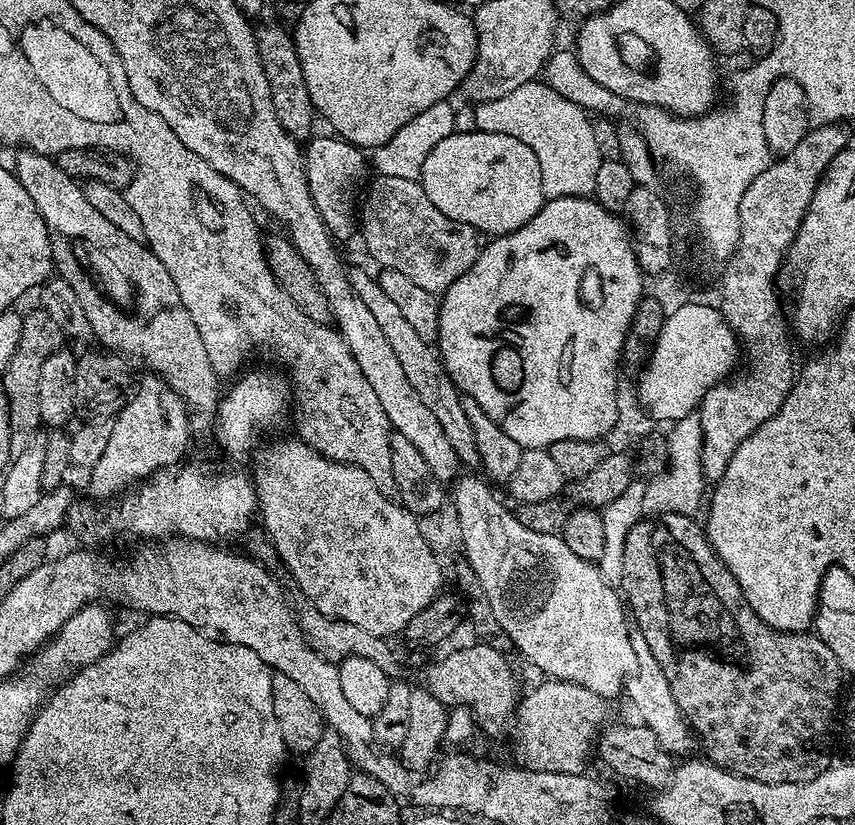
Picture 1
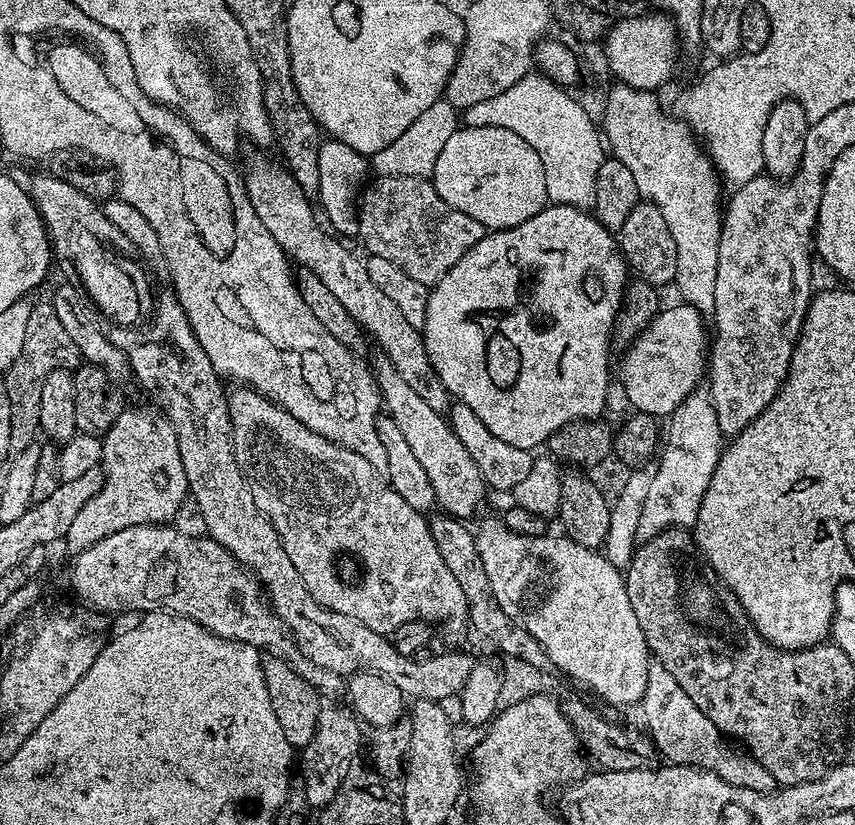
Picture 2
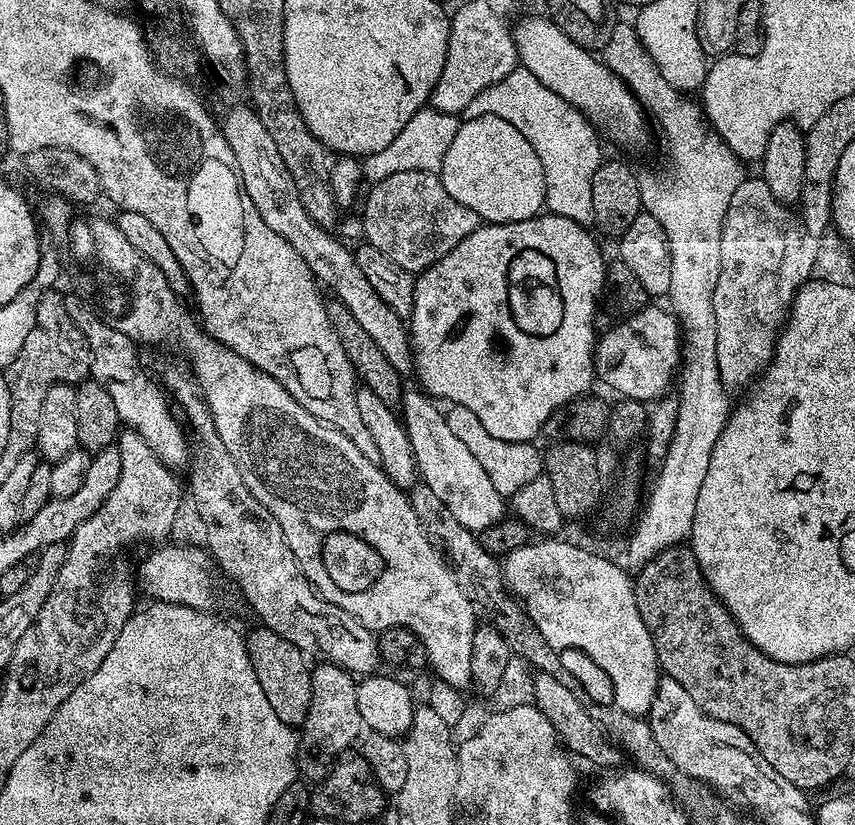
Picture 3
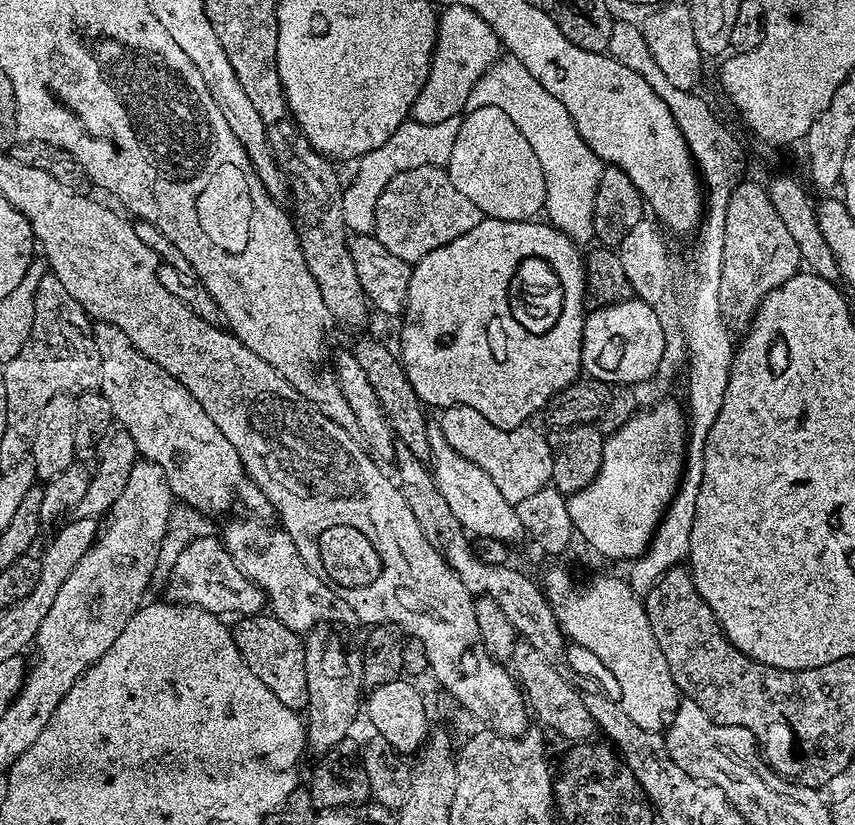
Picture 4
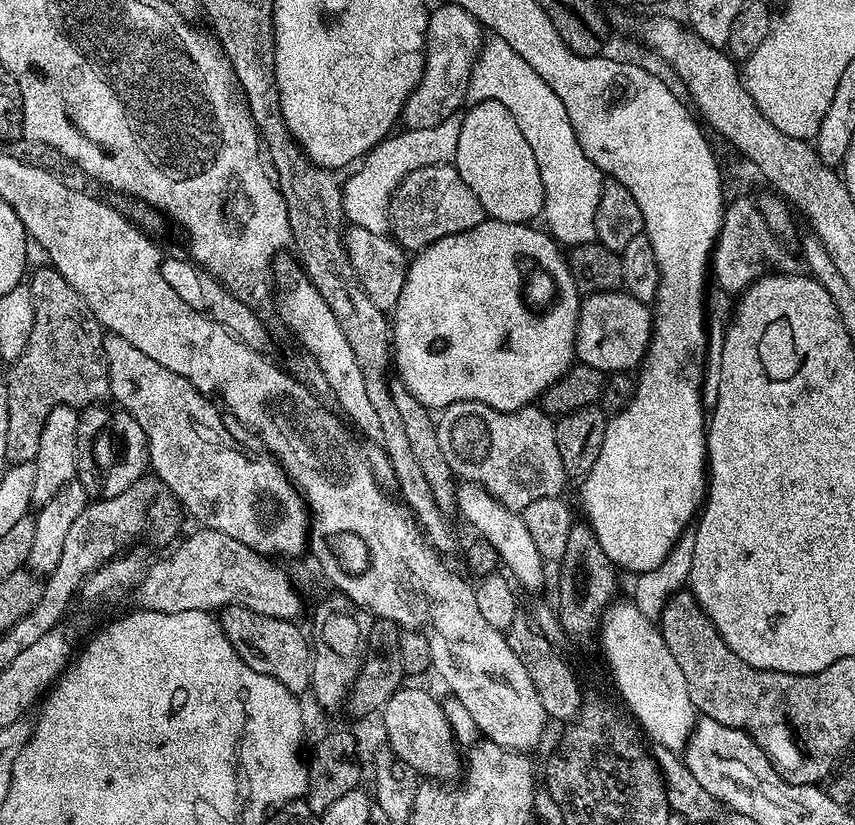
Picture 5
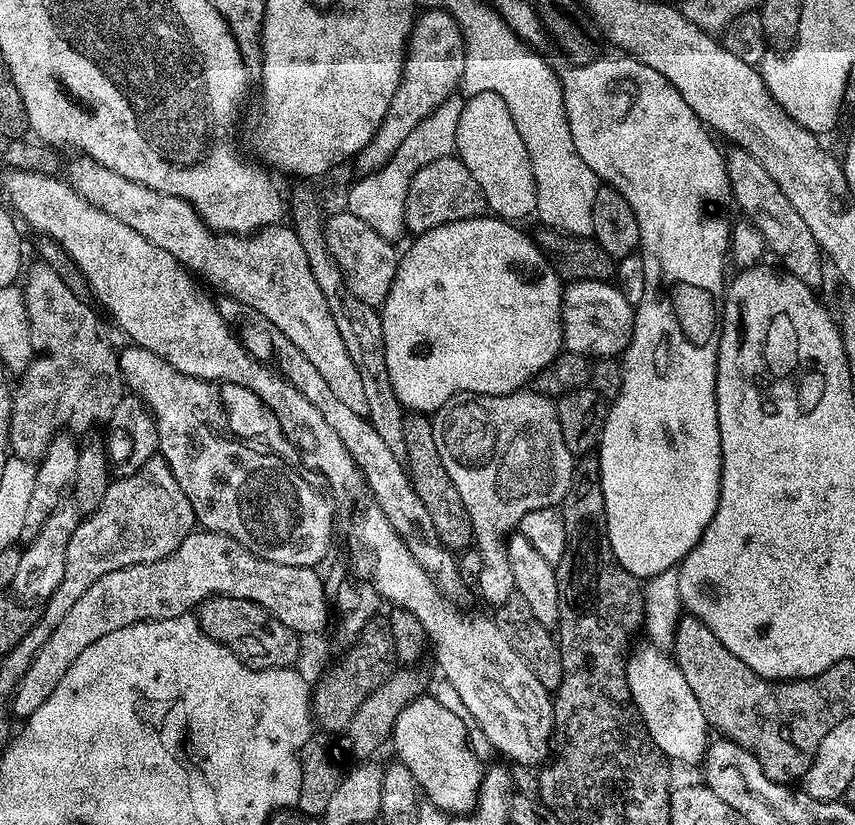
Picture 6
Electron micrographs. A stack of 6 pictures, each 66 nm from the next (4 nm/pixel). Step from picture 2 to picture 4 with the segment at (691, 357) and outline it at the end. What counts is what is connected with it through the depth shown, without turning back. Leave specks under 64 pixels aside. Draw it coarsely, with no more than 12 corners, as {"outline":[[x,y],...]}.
{"outline":[[635,298],[584,318],[580,366],[640,386],[662,360],[662,322]]}

